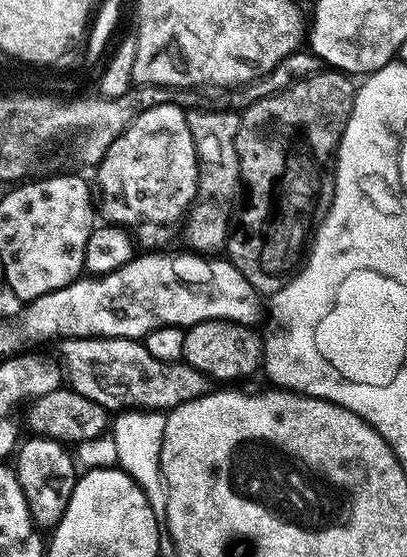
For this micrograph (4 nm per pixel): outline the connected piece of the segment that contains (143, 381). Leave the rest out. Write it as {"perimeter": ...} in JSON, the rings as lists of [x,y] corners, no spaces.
{"perimeter":[[[64,339],[60,347],[69,390],[80,393],[80,397],[88,397],[88,401],[96,401],[96,405],[110,413],[127,409],[165,413],[185,399],[196,399],[208,391],[208,379],[202,372],[185,361],[169,363],[152,357],[145,342],[137,339]]]}

